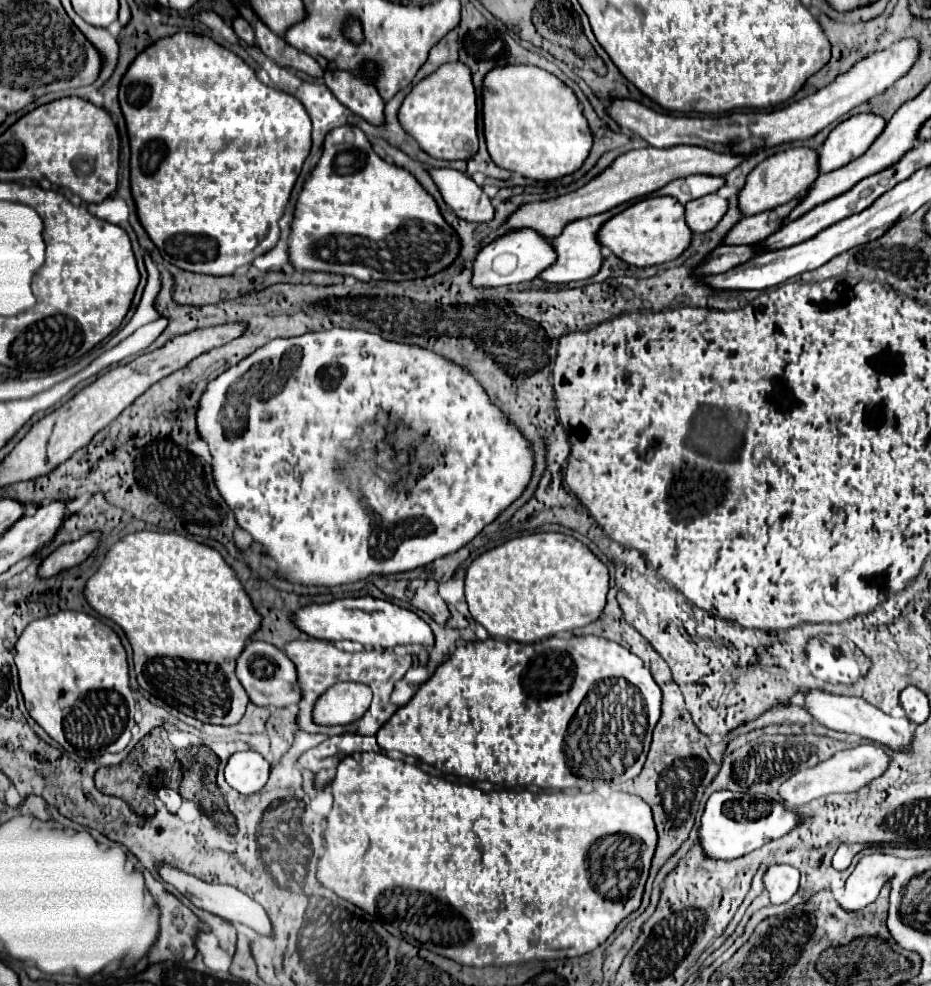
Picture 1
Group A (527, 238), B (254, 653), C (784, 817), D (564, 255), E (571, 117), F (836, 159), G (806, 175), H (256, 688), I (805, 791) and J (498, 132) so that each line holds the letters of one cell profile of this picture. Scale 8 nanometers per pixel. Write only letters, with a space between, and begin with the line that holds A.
A
B H
C
D
E J
F
G
I

